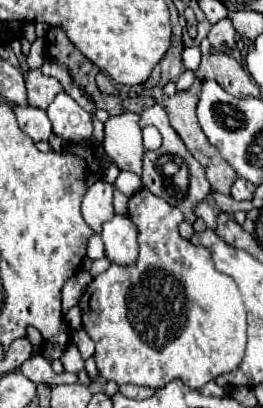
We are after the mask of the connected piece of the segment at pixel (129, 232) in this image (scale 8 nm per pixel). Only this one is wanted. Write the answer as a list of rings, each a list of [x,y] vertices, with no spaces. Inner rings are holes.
[[[114,216],[110,222],[104,224],[102,240],[106,248],[106,256],[114,264],[132,266],[138,258],[138,230],[128,216]]]

